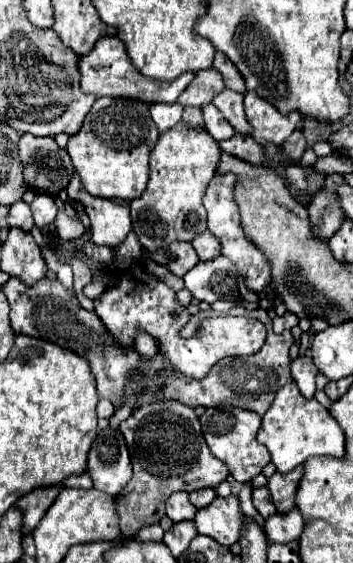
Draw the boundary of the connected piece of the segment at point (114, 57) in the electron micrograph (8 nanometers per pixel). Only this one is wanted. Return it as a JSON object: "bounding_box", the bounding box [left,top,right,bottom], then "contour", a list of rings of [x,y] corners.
{"bounding_box":[79,36,195,104],"contour":[[[105,36],[97,42],[97,46],[81,58],[79,62],[81,70],[81,88],[87,94],[97,94],[97,96],[123,96],[123,98],[137,98],[143,102],[163,102],[163,104],[173,104],[177,102],[179,94],[189,86],[189,82],[195,78],[195,72],[183,72],[179,78],[171,82],[159,82],[153,78],[147,78],[135,70],[131,64],[131,58],[125,50],[125,44],[117,36]]]}

